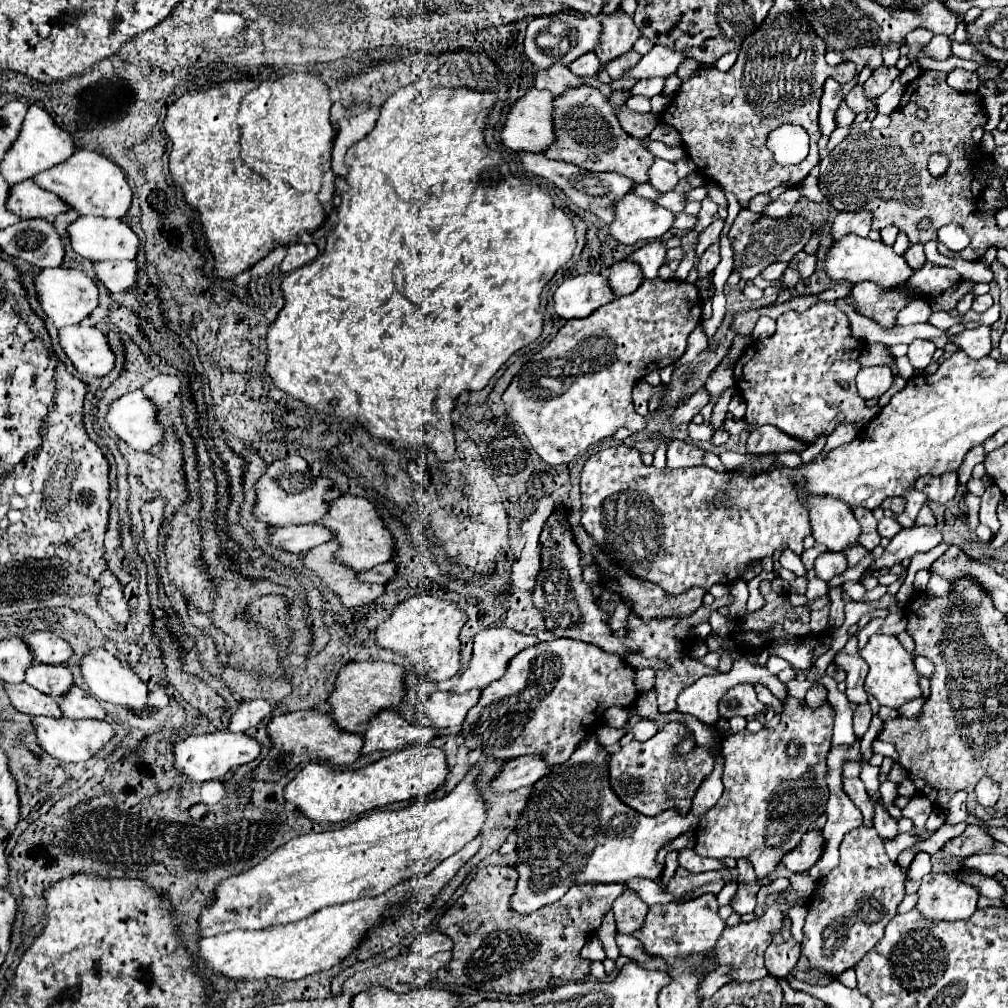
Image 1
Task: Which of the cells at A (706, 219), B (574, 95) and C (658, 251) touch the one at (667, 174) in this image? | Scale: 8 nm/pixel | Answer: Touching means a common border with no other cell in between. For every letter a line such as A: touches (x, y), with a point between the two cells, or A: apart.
A: apart
B: touches (649, 170)
C: apart

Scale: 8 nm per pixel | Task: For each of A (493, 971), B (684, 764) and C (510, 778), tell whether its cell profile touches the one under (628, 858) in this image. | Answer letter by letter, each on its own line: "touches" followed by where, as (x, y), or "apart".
A: touches (554, 901)
B: touches (632, 807)
C: touches (543, 776)

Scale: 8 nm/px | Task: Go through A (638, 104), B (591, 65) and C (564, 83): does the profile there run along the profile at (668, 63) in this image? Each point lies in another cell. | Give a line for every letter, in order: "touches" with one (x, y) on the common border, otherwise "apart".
A: apart
B: apart
C: apart

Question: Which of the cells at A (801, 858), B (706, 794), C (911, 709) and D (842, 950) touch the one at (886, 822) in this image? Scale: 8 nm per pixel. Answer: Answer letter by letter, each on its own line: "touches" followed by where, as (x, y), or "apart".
A: apart
B: apart
C: apart
D: touches (877, 834)

